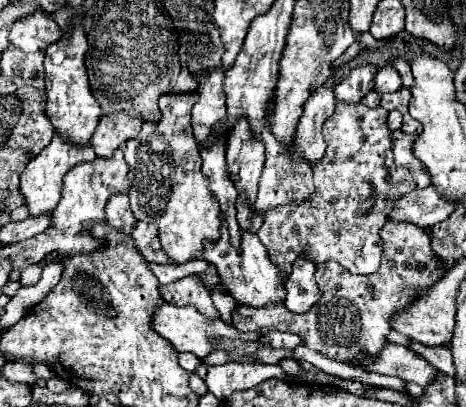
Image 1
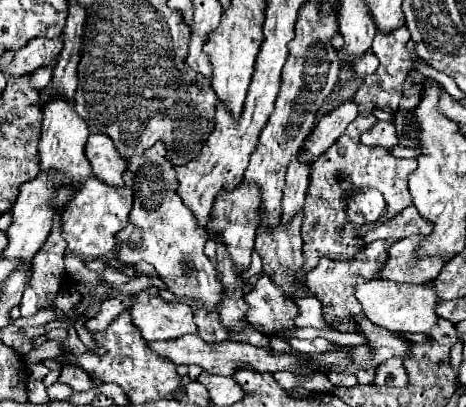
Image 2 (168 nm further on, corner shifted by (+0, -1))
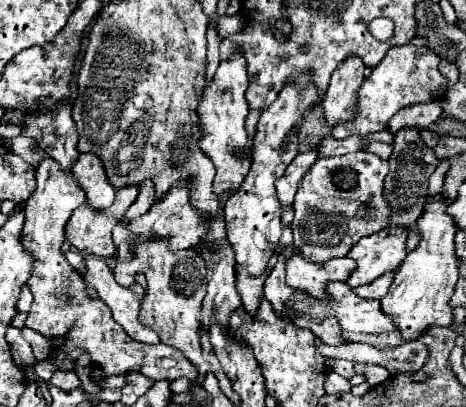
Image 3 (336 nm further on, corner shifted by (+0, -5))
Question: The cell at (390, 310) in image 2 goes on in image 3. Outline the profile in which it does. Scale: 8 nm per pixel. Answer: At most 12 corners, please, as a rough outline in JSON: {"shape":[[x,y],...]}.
{"shape":[[333,281],[331,299],[297,299],[293,309],[311,319],[333,315],[345,331],[389,333],[393,323],[379,301],[357,297]]}

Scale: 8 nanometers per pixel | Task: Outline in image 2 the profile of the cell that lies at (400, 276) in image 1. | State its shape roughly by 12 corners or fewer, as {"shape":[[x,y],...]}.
{"shape":[[373,241],[353,261],[321,259],[309,291],[323,319],[341,333],[357,331],[363,307],[355,287],[377,279],[389,257]]}

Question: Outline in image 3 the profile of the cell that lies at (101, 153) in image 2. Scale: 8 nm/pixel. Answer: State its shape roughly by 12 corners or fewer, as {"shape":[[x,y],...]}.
{"shape":[[79,155],[71,173],[85,191],[87,205],[103,211],[115,189],[105,181],[101,161]]}

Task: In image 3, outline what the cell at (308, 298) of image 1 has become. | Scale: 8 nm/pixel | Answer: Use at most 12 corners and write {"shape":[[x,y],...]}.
{"shape":[[421,341],[377,349],[365,343],[329,347],[325,357],[381,365],[391,375],[415,373],[429,361]]}

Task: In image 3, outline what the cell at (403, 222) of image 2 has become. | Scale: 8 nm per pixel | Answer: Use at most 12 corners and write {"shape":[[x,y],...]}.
{"shape":[[403,227],[361,237],[347,253],[357,267],[345,283],[367,285],[403,263]]}

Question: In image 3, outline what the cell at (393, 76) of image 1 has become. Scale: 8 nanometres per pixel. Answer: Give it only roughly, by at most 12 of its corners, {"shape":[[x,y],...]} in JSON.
{"shape":[[393,47],[365,79],[345,139],[383,131],[403,107],[443,95],[437,53]]}

